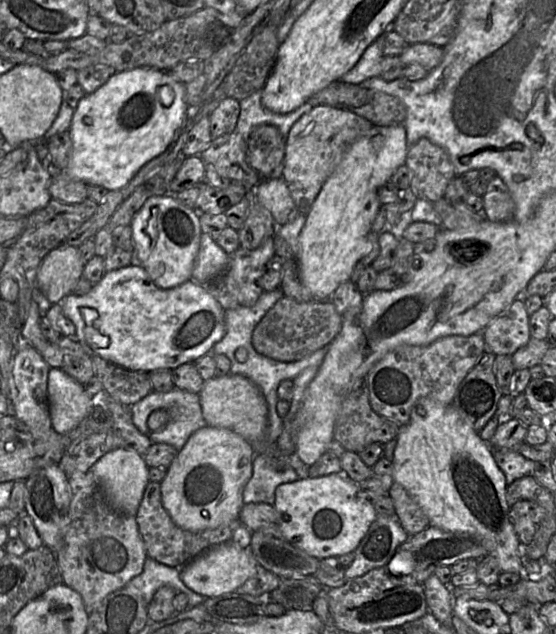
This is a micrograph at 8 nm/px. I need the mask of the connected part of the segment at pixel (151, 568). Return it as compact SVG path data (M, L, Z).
M146 558L142 571L133 577L127 585L139 591L146 603L146 609L155 592L162 586L170 586L187 595L189 607L202 603L206 597L187 587L181 579L180 568L169 567L151 558Z

